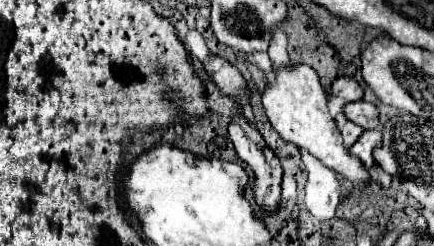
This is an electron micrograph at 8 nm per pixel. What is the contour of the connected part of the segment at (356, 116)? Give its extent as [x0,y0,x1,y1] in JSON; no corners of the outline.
[343,99,379,129]

